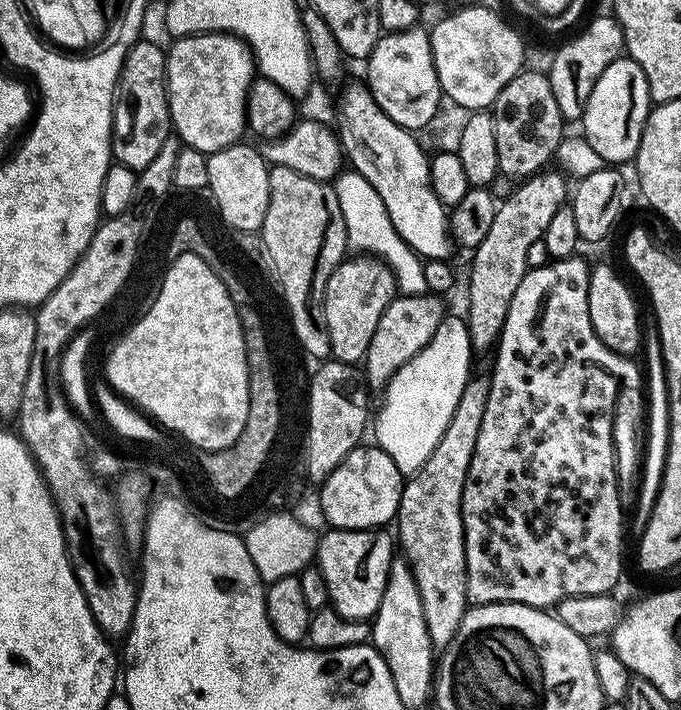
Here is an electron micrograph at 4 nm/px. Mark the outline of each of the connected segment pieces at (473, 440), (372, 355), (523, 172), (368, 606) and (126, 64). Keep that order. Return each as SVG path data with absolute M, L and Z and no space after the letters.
M477 371L469 375L466 386L462 390L462 398L458 398L458 406L454 406L454 414L450 418L450 426L442 434L438 446L434 446L434 454L426 458L426 462L417 472L407 477L400 495L400 511L398 525L398 544L404 547L403 555L412 566L416 585L422 598L422 608L426 618L426 628L432 639L432 647L442 650L454 638L464 613L469 607L466 582L466 546L464 545L464 527L462 526L462 490L466 486L466 474L470 470L470 458L474 458L474 446L478 442L478 430L482 430L482 414L486 414L486 398L490 398L492 377L487 371Z
M421 294L418 296L397 295L386 306L382 318L378 318L378 330L374 330L374 338L370 338L368 352L362 361L362 376L366 381L367 387L387 389L392 381L392 376L414 354L418 354L434 338L434 330L438 330L442 319L440 312L441 297L436 294Z
M520 71L499 92L492 107L494 136L498 149L499 173L513 180L524 180L541 171L562 140L564 119L547 75Z
M332 528L319 537L315 563L328 587L331 607L348 621L371 621L382 602L394 559L394 536L388 530Z
M139 39L133 44L132 49L120 67L118 91L112 106L112 158L117 165L130 168L134 173L143 172L154 162L158 150L162 150L162 142L173 131L172 115L168 113L168 85L164 75L166 63L165 49L154 46L154 42Z

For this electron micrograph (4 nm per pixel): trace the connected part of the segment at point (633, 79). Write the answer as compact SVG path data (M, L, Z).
M621 58L610 62L610 66L606 66L606 70L602 70L602 74L594 82L594 90L590 90L590 98L584 107L582 117L582 125L584 124L583 139L609 165L620 166L623 160L631 161L635 157L649 111L648 83L642 66L638 66L638 62L634 62L630 58Z

